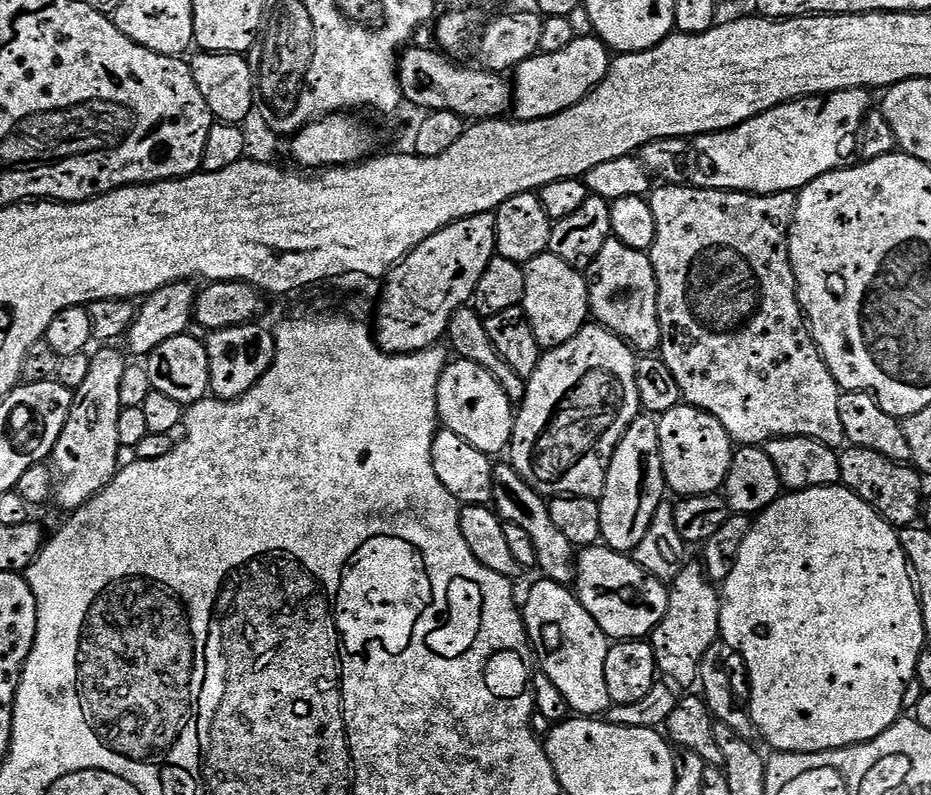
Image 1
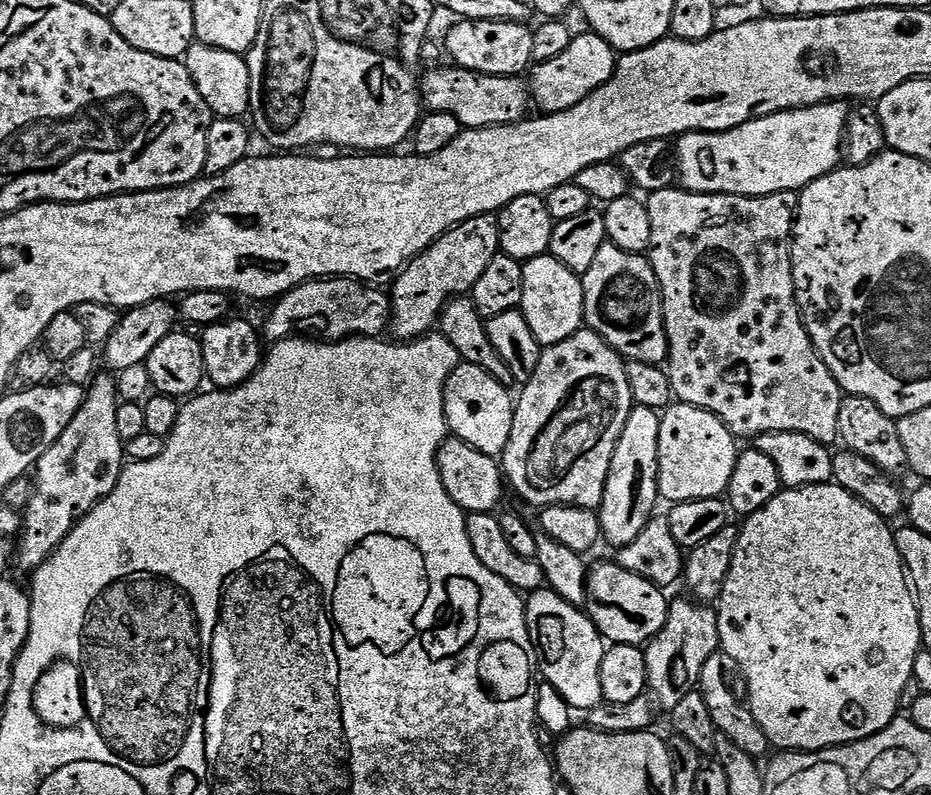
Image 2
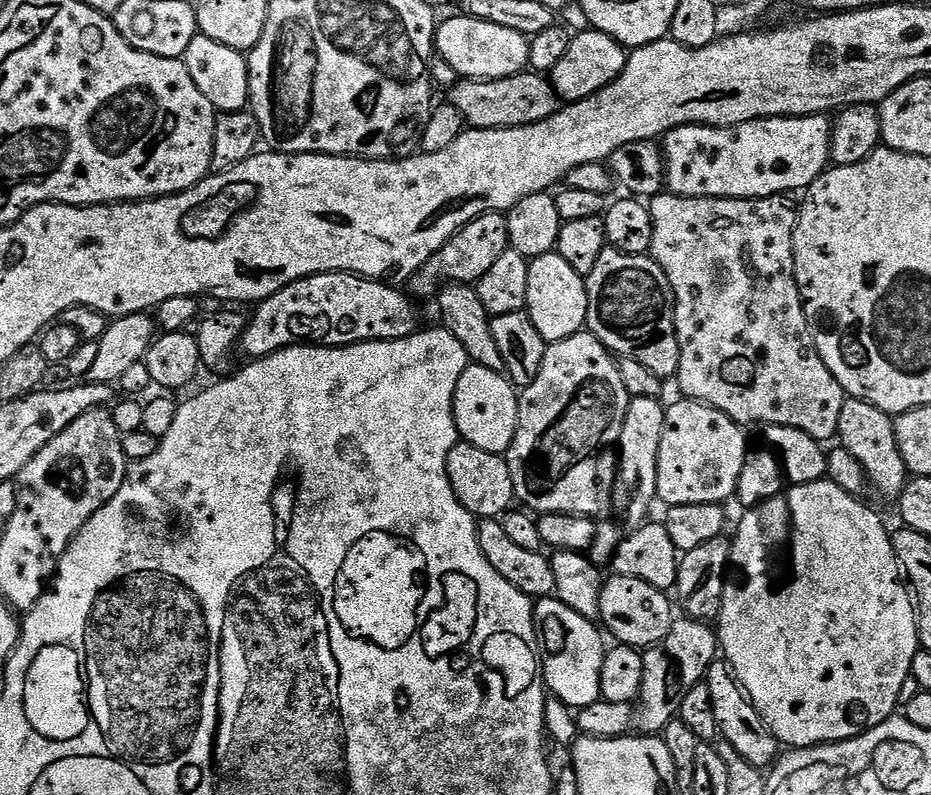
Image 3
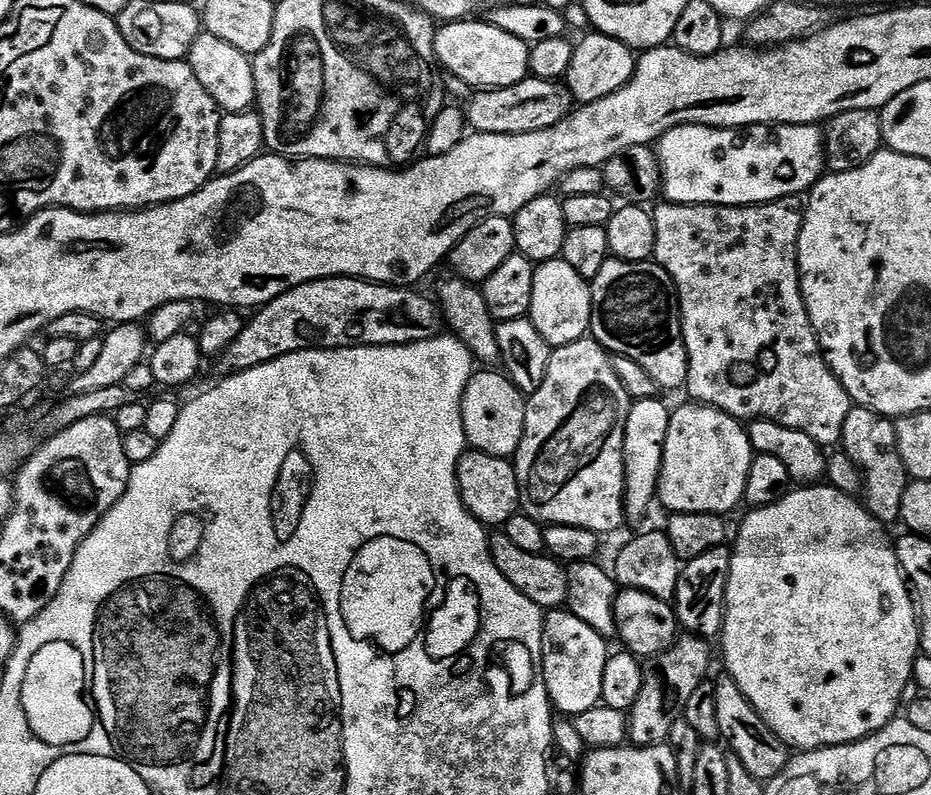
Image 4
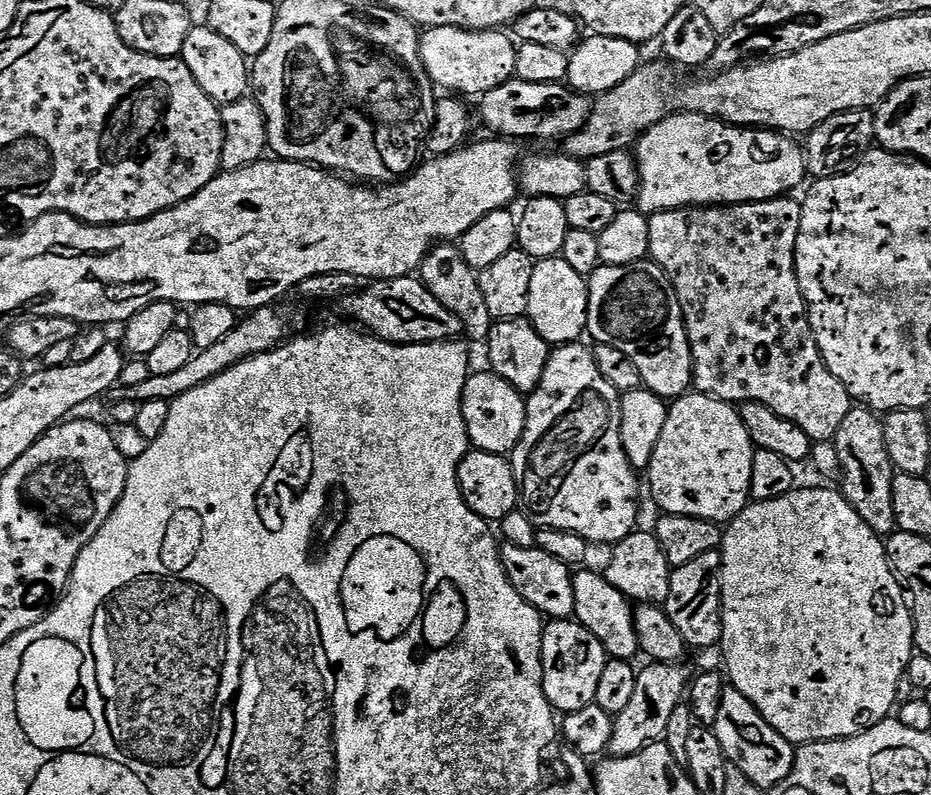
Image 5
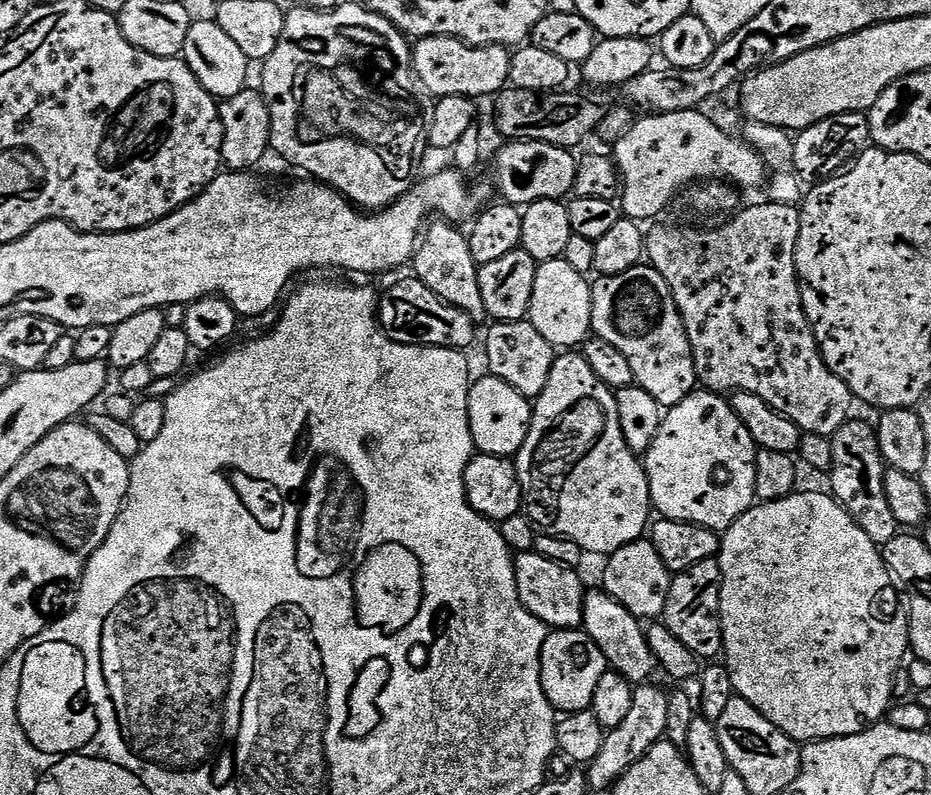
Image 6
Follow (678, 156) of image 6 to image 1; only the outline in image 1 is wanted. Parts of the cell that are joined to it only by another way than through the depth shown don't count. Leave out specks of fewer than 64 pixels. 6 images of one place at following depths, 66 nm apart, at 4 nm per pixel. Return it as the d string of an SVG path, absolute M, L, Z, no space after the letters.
M867 88L829 92L823 98L806 96L802 100L779 104L777 108L766 110L736 128L697 136L694 140L694 171L690 176L691 183L697 188L717 188L723 192L755 192L762 196L768 196L771 192L795 193L814 182L814 178L845 167L857 155L860 129L864 127L865 118L874 108L868 96L871 95Z

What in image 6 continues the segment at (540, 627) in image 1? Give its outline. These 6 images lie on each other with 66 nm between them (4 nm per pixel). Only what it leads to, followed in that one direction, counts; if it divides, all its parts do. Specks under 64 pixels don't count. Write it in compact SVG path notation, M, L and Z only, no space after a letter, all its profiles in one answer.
M575 628L549 631L542 646L540 677L542 690L557 713L589 711L592 707L594 690L598 690L598 682L607 671L609 666L602 650L598 650L594 638L590 638L587 632Z

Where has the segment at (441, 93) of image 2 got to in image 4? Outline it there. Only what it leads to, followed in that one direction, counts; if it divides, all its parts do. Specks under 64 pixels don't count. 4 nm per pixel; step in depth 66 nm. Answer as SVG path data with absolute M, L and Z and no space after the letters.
M529 78L514 86L489 88L475 93L476 96L466 104L468 127L472 132L486 134L530 134L558 126L567 120L574 111L572 91L563 83L554 80Z

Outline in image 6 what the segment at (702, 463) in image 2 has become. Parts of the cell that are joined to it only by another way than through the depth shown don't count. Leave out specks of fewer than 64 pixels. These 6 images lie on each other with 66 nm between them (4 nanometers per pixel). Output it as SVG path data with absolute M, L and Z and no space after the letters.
M707 390L691 392L685 400L663 413L658 434L650 450L642 456L653 509L663 519L690 522L723 533L757 503L754 482L757 453L754 438L750 438L750 430L742 426L738 414L723 395Z

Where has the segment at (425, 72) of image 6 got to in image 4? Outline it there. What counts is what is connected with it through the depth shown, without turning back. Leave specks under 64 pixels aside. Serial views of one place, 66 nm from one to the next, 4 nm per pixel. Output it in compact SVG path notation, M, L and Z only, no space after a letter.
M484 18L444 22L436 28L436 60L452 76L457 76L472 90L505 88L529 79L529 45Z

